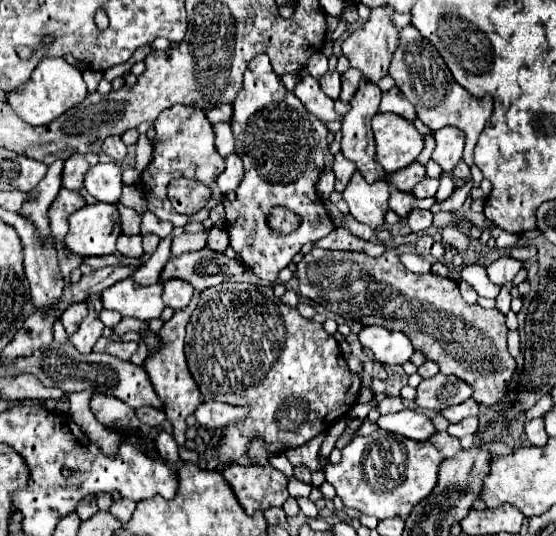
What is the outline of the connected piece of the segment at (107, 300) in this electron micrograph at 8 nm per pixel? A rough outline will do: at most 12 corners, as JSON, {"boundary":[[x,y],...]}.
{"boundary":[[120,280],[100,294],[104,308],[144,322],[160,318],[162,284]]}

